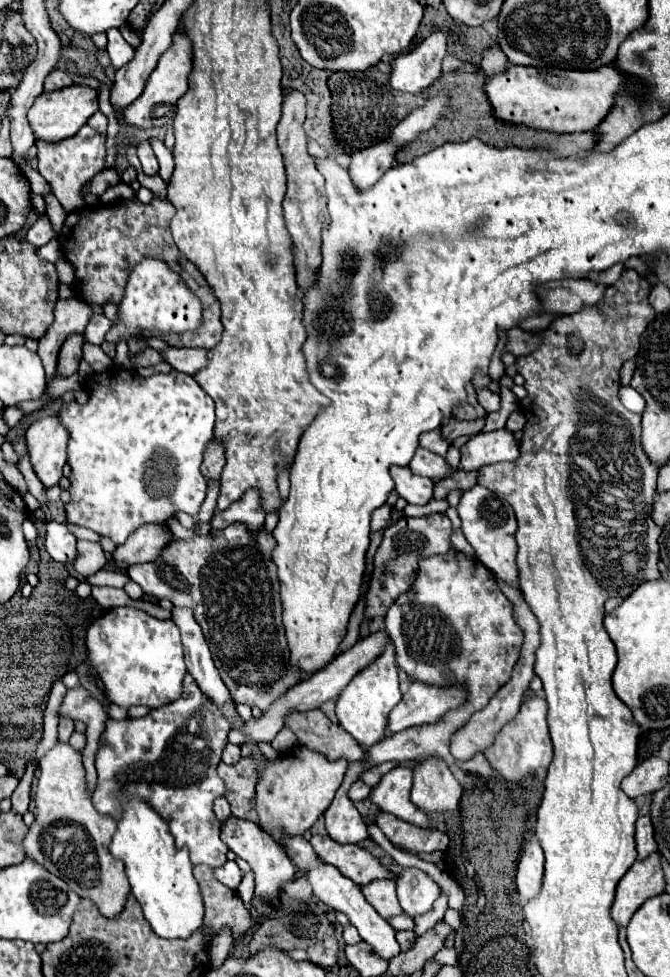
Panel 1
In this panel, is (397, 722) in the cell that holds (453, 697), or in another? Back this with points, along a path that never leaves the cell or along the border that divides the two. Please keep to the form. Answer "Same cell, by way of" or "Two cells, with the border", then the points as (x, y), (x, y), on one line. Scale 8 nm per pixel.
Same cell, by way of (442, 703)

